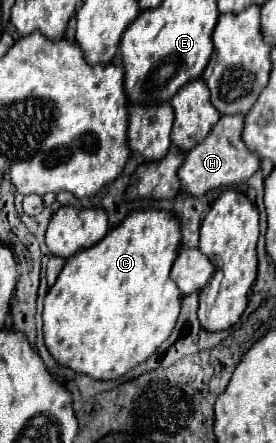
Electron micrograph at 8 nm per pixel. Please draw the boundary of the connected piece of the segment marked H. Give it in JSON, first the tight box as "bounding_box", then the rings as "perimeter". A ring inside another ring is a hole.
{"bounding_box":[178,115,260,197],"perimeter":[[[222,115],[220,121],[214,125],[212,133],[204,143],[196,145],[184,159],[184,163],[178,169],[178,177],[182,183],[182,191],[192,197],[202,197],[204,193],[220,187],[232,187],[246,183],[260,167],[260,159],[256,153],[244,149],[244,143],[240,141],[240,129],[244,125],[244,117],[240,115]]]}

